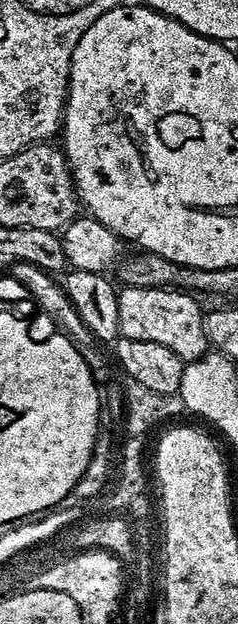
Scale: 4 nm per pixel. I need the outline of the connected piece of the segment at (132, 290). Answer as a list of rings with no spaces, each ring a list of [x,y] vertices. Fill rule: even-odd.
[[[122,286],[118,290],[119,335],[132,340],[152,340],[152,344],[164,344],[164,348],[172,348],[172,352],[176,352],[183,363],[194,362],[208,350],[204,309],[197,300],[193,293],[185,290]]]

